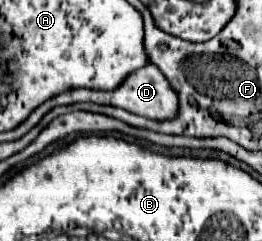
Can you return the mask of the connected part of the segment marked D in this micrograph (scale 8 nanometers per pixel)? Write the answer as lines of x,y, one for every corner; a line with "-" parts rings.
150,64
130,74
128,80
118,90
114,90
114,106
146,116
150,120
170,120
178,116
178,94
174,94
174,88
170,88
170,82
162,76
162,72

